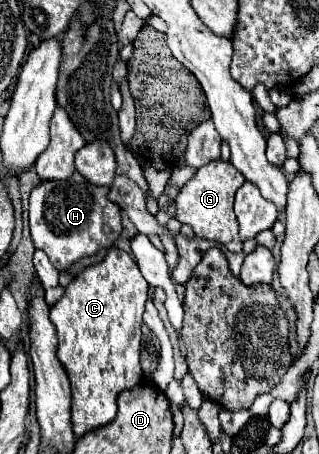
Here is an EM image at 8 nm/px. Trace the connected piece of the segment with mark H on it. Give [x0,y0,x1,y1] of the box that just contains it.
[30,173,122,271]

